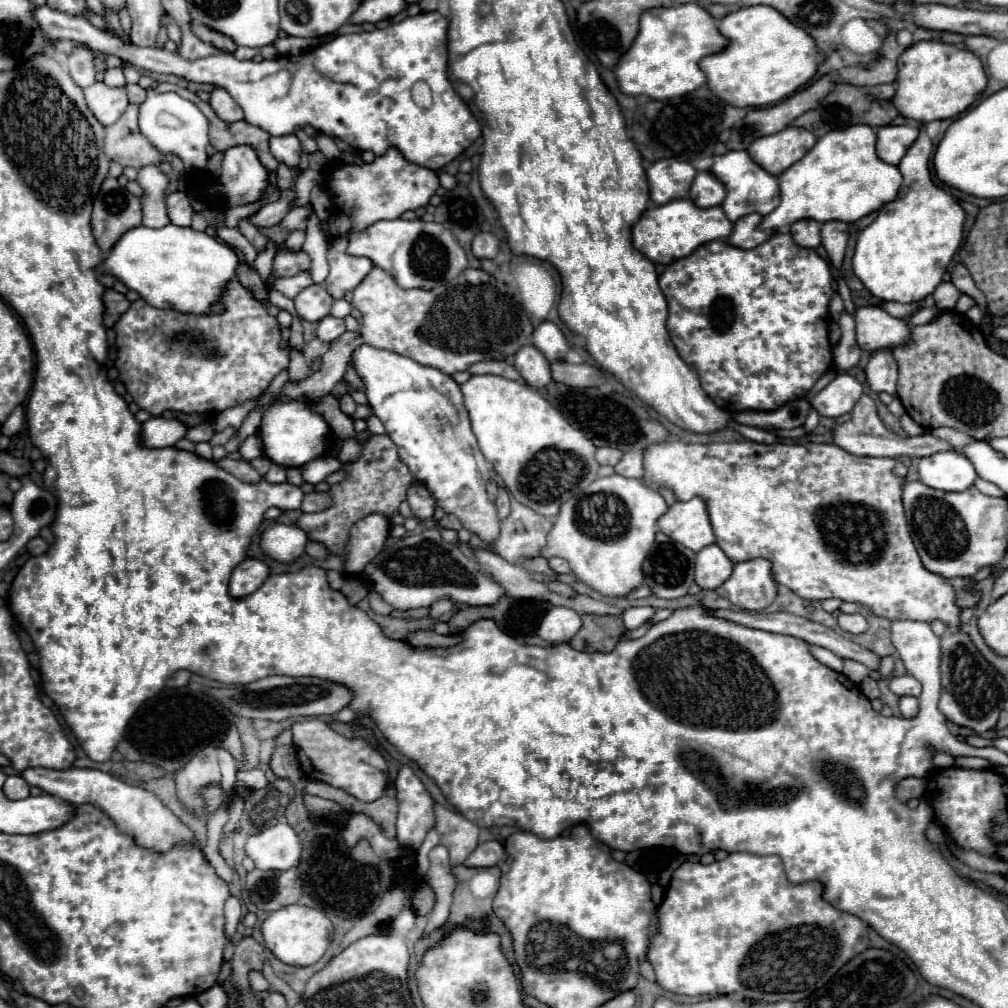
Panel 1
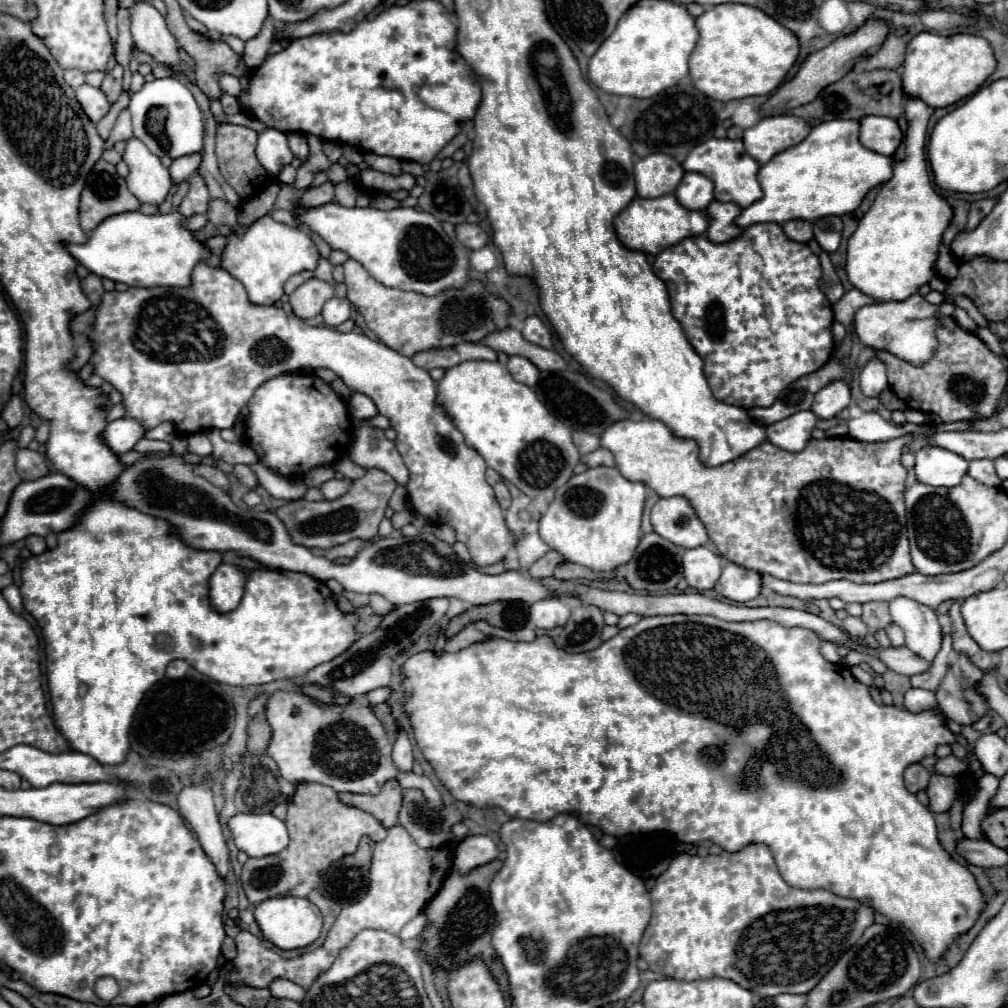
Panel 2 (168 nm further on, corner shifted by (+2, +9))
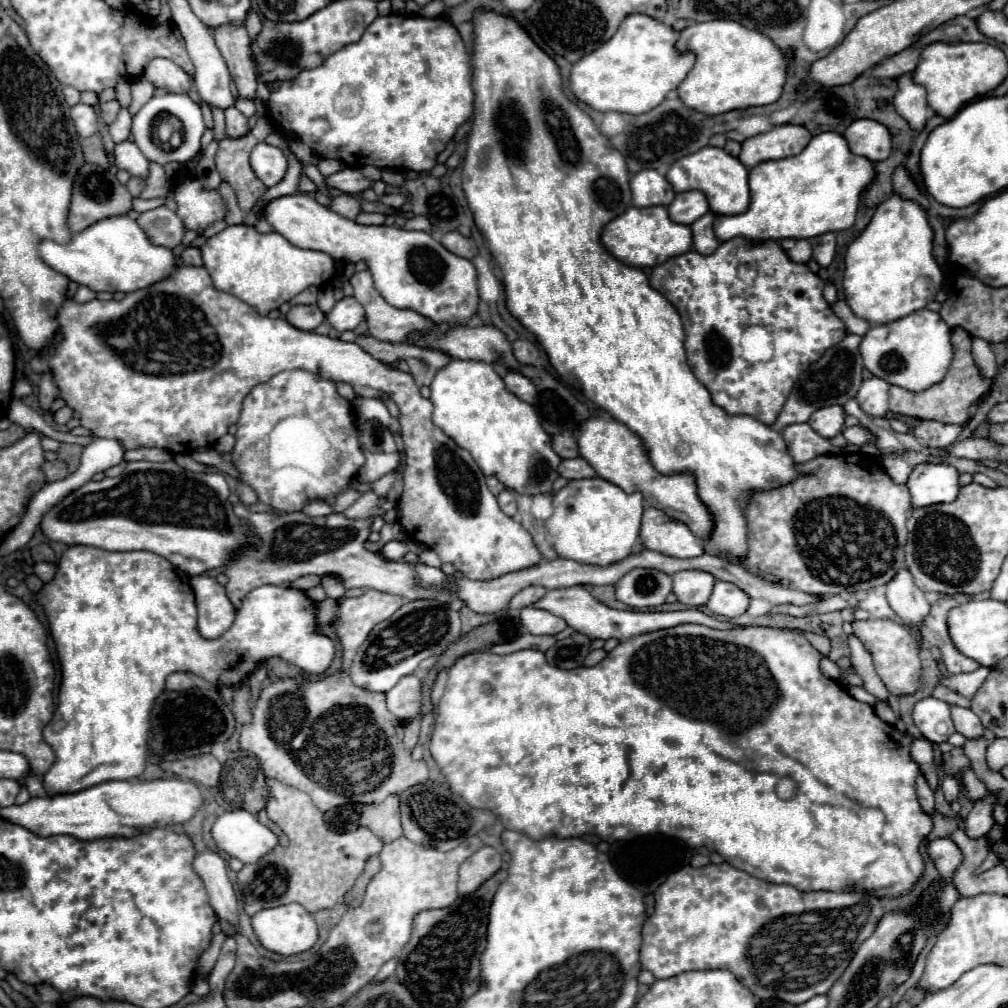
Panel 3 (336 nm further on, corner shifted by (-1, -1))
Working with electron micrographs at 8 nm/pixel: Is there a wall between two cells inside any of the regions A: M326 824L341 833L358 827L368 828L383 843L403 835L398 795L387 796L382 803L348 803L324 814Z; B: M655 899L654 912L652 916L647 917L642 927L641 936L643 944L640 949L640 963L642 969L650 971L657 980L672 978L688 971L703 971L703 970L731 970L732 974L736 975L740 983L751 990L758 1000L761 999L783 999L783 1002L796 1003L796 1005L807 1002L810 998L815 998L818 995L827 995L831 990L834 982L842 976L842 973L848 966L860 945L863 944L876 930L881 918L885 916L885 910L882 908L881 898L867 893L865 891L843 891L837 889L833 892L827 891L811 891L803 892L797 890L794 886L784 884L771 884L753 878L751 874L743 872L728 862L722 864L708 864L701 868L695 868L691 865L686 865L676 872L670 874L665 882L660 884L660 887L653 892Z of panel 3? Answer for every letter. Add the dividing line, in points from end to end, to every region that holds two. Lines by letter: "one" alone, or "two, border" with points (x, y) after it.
A: one
B: one

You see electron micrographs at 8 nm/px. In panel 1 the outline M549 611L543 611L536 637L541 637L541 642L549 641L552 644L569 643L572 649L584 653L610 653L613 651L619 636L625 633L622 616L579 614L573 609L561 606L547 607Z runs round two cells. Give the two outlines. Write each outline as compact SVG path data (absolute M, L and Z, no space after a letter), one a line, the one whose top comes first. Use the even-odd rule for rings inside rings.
M561 606L547 607L543 611L536 637L541 637L541 642L549 641L552 644L567 643L582 626L581 616L573 609Z
M584 614L581 620L579 632L568 643L584 653L610 653L626 630L622 616Z

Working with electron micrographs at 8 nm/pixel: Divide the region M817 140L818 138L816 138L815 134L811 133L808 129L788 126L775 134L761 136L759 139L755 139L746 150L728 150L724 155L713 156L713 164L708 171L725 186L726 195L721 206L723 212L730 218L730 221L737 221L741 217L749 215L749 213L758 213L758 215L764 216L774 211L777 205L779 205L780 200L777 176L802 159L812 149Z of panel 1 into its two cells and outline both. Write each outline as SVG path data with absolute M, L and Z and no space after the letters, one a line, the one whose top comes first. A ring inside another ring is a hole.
M788 126L779 132L761 136L746 149L756 165L779 176L812 149L818 138L808 129Z
M728 150L724 155L715 155L713 164L708 170L725 186L726 195L721 206L731 222L739 220L749 213L767 215L779 205L780 192L777 176L767 173L761 166L752 161L746 150Z

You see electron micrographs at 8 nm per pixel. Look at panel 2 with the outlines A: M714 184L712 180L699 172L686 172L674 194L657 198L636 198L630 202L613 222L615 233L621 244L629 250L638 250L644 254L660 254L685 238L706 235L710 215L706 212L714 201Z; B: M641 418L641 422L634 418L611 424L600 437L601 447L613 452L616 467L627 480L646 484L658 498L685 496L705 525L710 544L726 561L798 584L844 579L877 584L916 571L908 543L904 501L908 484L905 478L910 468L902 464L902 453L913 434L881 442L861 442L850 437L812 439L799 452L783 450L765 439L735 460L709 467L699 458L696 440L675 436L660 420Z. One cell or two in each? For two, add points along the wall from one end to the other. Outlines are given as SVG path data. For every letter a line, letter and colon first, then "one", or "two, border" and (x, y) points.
A: two, border (674, 193), (674, 196), (686, 207), (705, 209)
B: one

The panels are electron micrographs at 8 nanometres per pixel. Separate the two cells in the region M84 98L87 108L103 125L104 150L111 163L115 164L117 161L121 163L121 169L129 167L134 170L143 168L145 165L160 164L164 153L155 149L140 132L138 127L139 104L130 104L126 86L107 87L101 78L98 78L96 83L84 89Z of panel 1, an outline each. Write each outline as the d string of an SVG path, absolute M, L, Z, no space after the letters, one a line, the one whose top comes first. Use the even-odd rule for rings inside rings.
M98 78L96 83L84 89L84 98L87 108L95 115L103 128L116 123L130 105L126 86L107 87L101 78Z
M130 104L116 123L104 128L105 154L111 163L121 163L121 169L160 164L164 157L140 132L138 114L139 104Z

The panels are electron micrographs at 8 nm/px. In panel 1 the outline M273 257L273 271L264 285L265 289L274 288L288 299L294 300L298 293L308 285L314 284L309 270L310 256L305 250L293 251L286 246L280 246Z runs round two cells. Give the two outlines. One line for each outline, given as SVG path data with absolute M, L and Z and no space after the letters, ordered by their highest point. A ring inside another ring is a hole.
M280 246L276 250L272 263L273 271L264 285L265 289L272 288L277 279L293 277L302 271L309 272L311 268L310 256L302 248L293 251L286 246Z
M302 271L302 273L298 273L293 277L277 279L272 288L288 297L288 299L294 300L298 293L301 293L303 289L312 284L314 284L314 281L312 281L311 274Z

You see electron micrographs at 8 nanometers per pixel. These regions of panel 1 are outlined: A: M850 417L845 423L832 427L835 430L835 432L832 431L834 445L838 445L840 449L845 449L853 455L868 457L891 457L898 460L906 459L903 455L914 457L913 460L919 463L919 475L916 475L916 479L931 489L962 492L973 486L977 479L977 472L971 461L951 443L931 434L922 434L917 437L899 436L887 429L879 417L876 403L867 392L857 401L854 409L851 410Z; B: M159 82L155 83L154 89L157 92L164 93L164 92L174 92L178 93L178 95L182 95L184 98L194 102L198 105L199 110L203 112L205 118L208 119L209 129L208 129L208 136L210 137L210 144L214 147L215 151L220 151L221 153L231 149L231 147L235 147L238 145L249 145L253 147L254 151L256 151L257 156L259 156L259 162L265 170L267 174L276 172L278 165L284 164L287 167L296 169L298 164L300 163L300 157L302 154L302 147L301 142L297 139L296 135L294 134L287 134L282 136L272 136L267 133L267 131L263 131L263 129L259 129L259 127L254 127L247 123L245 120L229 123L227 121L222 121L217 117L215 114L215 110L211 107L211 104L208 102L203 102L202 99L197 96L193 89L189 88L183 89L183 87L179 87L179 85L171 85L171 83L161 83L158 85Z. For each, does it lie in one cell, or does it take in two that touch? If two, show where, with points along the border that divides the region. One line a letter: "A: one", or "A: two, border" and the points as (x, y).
A: two, border (960, 450), (947, 449), (919, 457), (916, 460)
B: two, border (272, 136), (268, 141), (269, 149), (279, 164)

